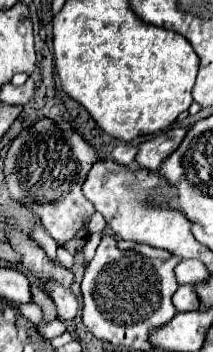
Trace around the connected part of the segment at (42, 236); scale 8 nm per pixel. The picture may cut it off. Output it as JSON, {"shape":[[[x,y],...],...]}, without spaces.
{"shape":[[[40,222],[36,223],[36,225],[34,226],[31,233],[31,237],[36,242],[38,242],[40,246],[42,246],[42,248],[47,253],[48,257],[54,263],[61,265],[61,262],[59,261],[56,253],[58,248],[57,243],[55,242],[55,240],[53,240],[53,238],[51,238],[49,233],[44,229]]]}

